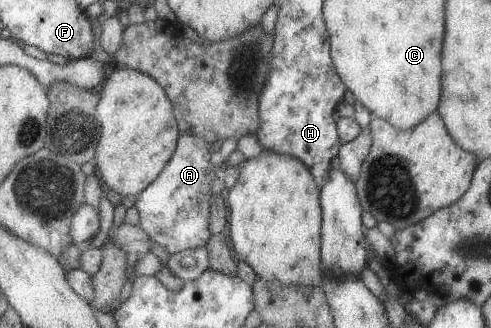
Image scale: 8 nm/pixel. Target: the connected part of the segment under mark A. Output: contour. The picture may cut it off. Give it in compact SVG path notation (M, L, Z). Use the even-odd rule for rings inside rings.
M179 132L177 147L170 162L146 190L137 194L135 207L140 216L139 225L153 242L170 254L204 247L212 236L209 222L212 180L222 175L222 169L210 161L209 150L213 145L200 136Z

